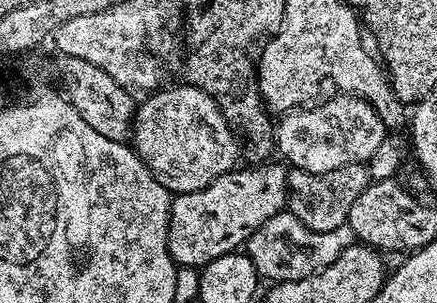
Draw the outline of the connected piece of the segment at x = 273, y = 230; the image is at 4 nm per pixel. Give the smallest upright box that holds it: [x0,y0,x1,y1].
[245,211,354,283]

